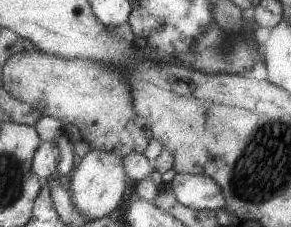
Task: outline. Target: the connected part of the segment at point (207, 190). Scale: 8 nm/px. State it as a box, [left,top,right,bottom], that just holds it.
[170,173,223,210]

